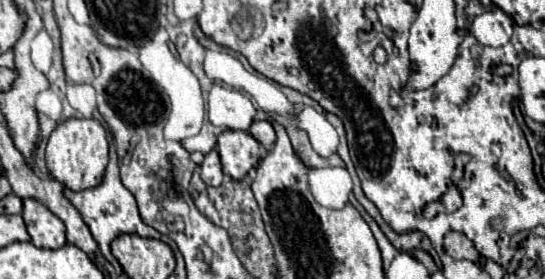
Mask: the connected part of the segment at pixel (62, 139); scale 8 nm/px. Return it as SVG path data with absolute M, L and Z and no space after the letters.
M65 119L61 121L47 143L47 167L51 177L61 181L65 187L79 191L85 187L93 187L101 181L103 171L109 161L109 143L103 125L97 119Z

